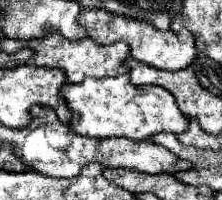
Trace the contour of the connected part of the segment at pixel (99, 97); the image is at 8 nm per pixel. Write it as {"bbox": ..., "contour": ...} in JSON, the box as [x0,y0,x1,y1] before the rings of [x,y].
{"bbox":[63,74,189,140],"contour":[[[129,74],[115,78],[85,78],[81,84],[65,84],[63,96],[73,110],[71,128],[91,138],[131,138],[151,140],[159,132],[181,134],[189,126],[189,118],[181,114],[175,98],[161,86],[131,86]]]}

